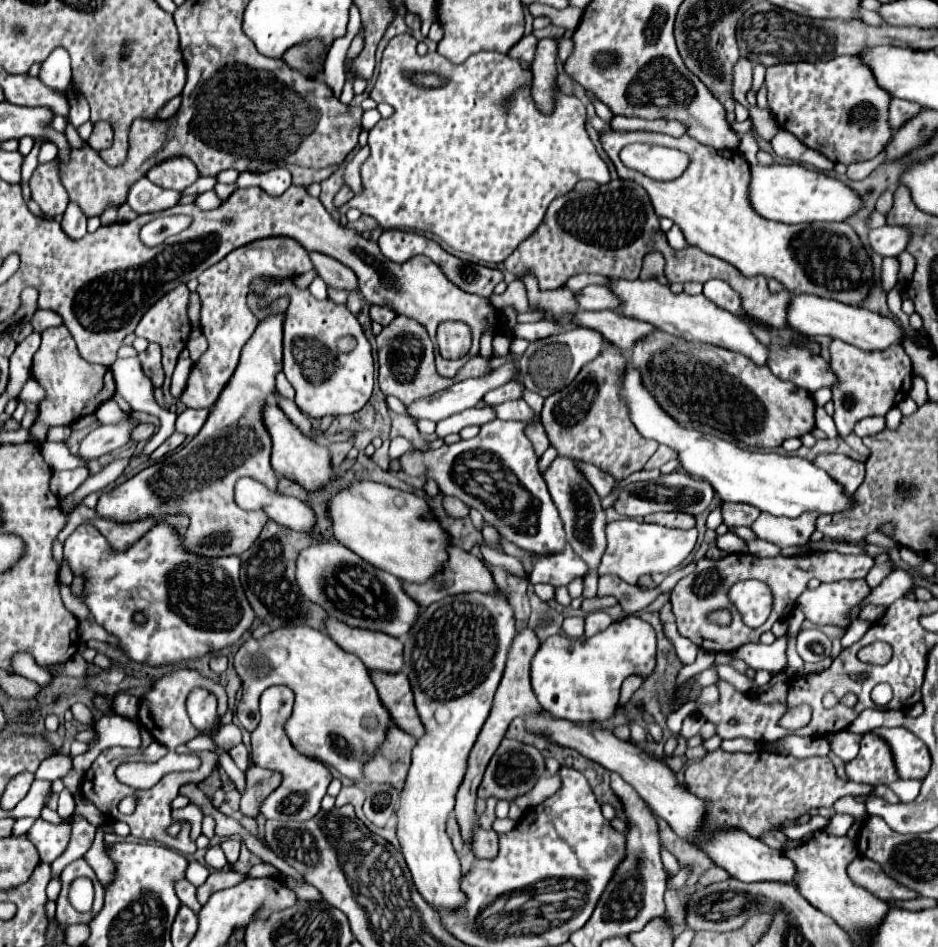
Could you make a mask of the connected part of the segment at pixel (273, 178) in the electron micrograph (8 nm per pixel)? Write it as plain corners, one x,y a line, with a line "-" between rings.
284,167
264,173
240,173
236,182
238,188
260,187
268,195
282,195
290,187
290,171

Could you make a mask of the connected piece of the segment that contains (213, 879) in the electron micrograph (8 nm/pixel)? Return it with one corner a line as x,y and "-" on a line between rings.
230,869
230,871
214,871
214,873
206,879
206,883
196,889
198,903
204,905
212,893
222,891
222,889
228,889
228,887
234,887
236,883
240,883
240,881
244,881
244,879
248,879
248,875
238,873
238,871
232,871
232,869

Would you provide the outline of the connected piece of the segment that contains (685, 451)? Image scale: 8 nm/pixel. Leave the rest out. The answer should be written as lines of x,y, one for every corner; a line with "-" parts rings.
630,365
624,375
622,397
628,401
630,417
636,429
646,439
654,439
676,449
686,473
712,483
714,491
722,497
722,501
748,503
776,517
800,517
808,511
840,513
856,505
854,493
846,493
846,489
826,471
818,469
814,463
802,457
768,453
761,448
741,448
734,442
704,435
694,429
684,429
658,407
654,397
642,387
638,371
634,371

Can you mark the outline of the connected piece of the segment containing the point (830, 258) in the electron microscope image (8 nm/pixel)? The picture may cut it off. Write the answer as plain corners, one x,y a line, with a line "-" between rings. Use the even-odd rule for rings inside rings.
608,131
602,133
602,147
612,159
612,163
618,169
620,179
632,179
638,185
646,189
646,193
652,199
654,211
658,217
668,217
672,219
682,233
686,235
688,245
694,245
718,259
728,261
734,265
742,275
746,277
756,277
756,275
766,275
768,279
780,281
790,293
794,295
816,295
816,297
826,297
826,299
836,299
848,305
860,305
864,299
868,299
872,287
876,285
874,279
874,267
870,261
870,255
866,247
862,245
858,233
848,225
848,223
808,223
808,225
786,225
778,223
772,219
764,219
752,209
750,203
750,165
748,161
738,153
738,151
718,151
714,147
702,145
696,139
690,139
688,135
682,137
670,137
662,133
646,133
646,131
634,131
634,133
618,133
618,131
-
630,143
648,143
648,145
662,145
662,147
672,147
678,151
688,153
690,165
686,171
672,181
656,181
650,179
634,169
628,169
620,161
620,151
630,145

